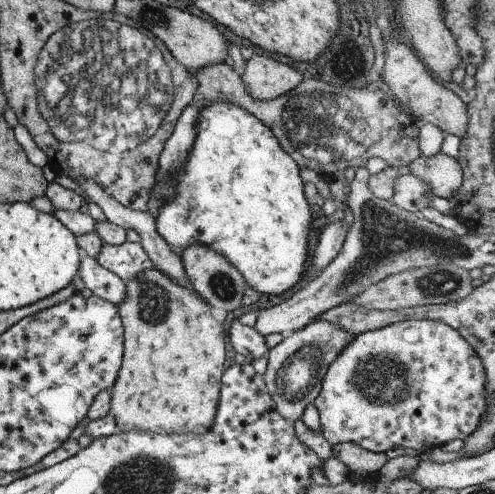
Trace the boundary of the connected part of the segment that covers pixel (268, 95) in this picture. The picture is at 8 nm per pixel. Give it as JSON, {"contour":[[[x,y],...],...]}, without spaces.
{"contour":[[[253,54],[253,56],[245,62],[245,70],[243,70],[243,75],[240,78],[244,83],[246,92],[253,99],[263,101],[275,99],[290,92],[306,78],[306,75],[299,74],[298,70],[287,66],[287,64],[283,64],[283,62],[271,60],[271,58],[265,56],[265,54]]]}

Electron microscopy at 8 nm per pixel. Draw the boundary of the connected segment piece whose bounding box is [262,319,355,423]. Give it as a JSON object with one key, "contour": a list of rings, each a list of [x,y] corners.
{"contour":[[[316,319],[304,328],[284,335],[279,344],[268,350],[267,369],[262,380],[282,418],[291,423],[302,418],[305,405],[313,403],[319,394],[328,367],[352,342],[354,336],[334,323]]]}

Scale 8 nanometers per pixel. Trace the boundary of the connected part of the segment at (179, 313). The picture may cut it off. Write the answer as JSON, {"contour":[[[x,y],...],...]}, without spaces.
{"contour":[[[151,268],[139,272],[133,279],[124,282],[123,301],[116,306],[118,309],[122,333],[122,362],[115,378],[110,392],[110,412],[114,417],[116,428],[121,431],[148,431],[153,434],[163,433],[193,433],[197,435],[204,434],[213,423],[215,408],[218,402],[220,392],[220,377],[223,375],[223,362],[225,360],[225,330],[221,322],[216,322],[211,316],[210,307],[203,301],[191,287],[181,287],[174,281],[171,281],[163,272]]]}

